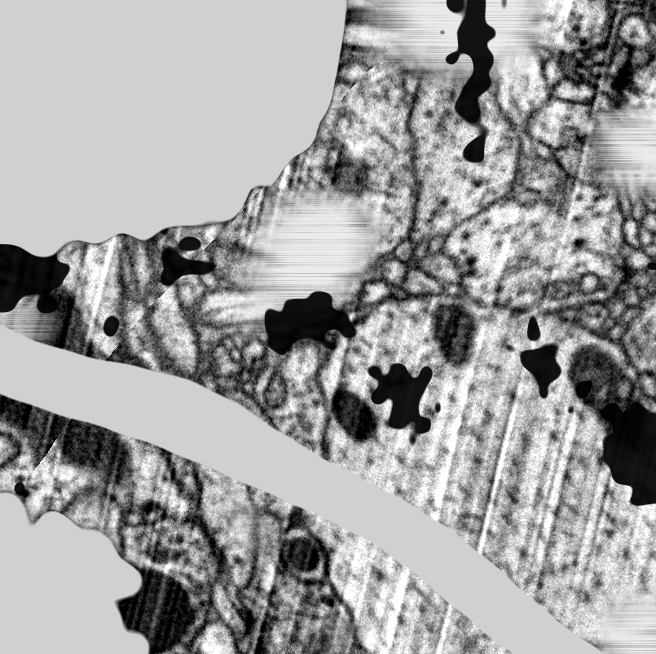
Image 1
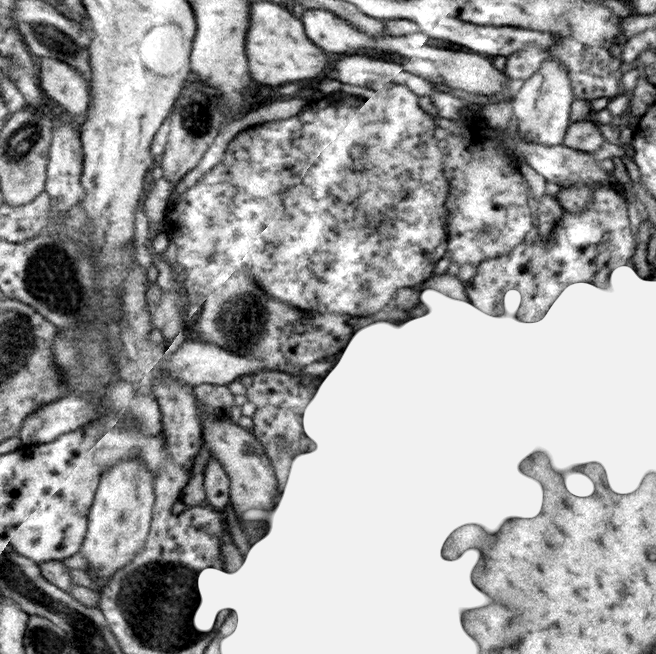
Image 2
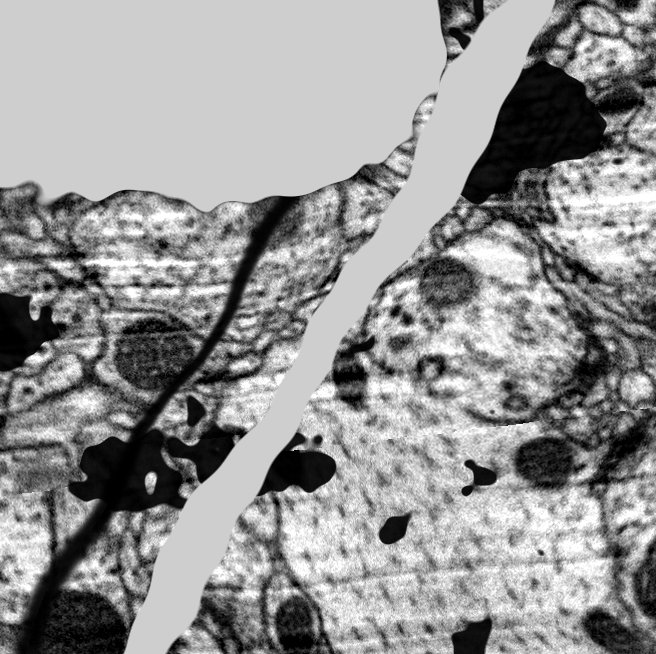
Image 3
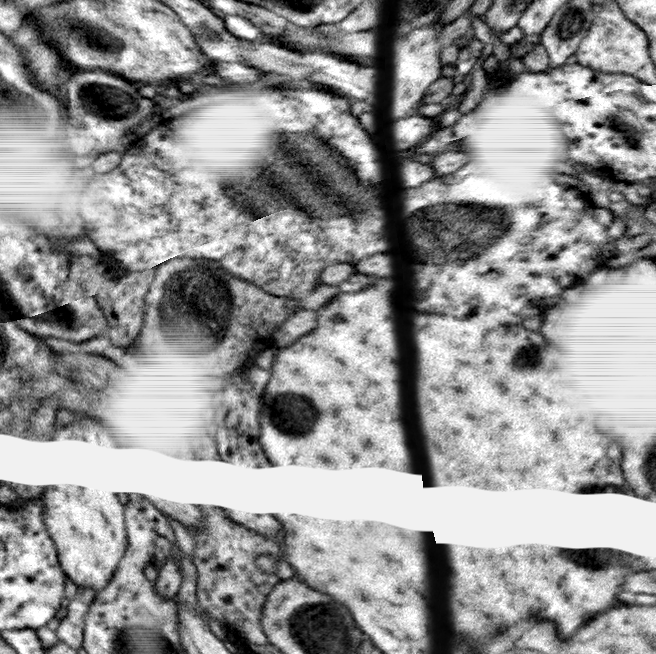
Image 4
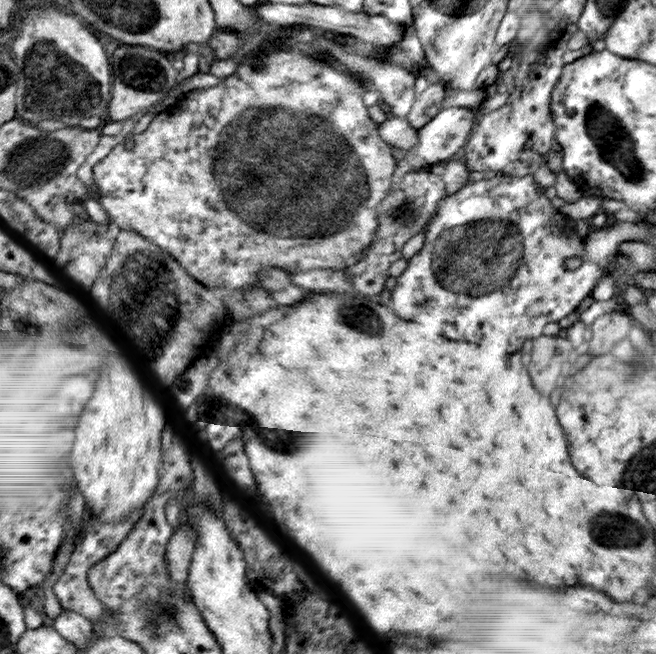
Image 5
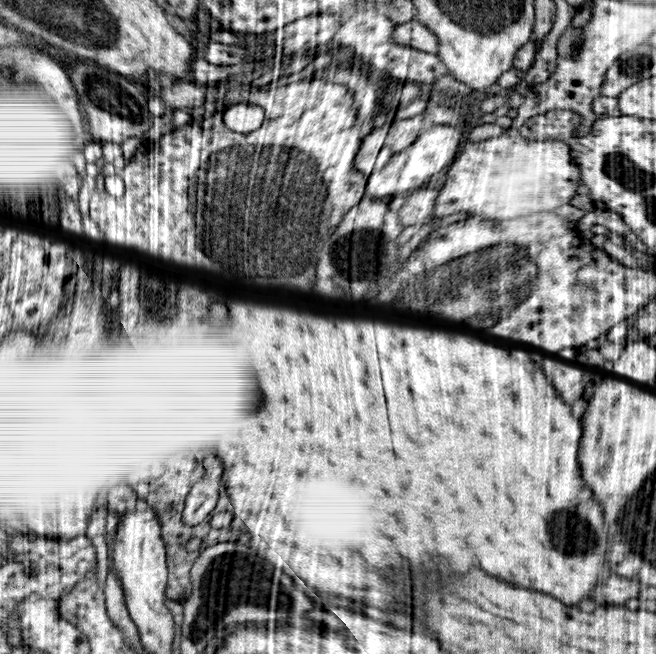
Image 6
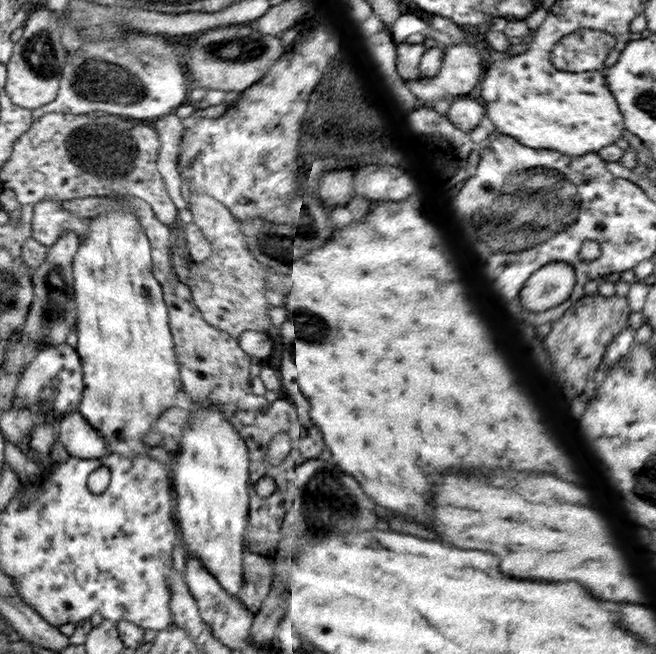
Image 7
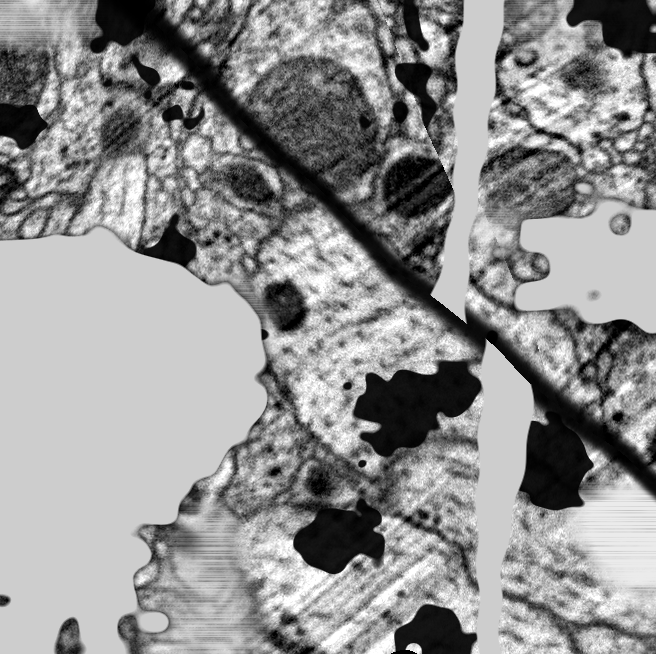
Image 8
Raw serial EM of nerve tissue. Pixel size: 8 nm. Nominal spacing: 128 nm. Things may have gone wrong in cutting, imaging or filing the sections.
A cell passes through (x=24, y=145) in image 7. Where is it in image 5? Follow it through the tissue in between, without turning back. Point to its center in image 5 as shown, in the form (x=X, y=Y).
(x=44, y=163)

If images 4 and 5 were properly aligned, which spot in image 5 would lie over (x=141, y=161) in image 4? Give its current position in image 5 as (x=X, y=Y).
(x=158, y=136)

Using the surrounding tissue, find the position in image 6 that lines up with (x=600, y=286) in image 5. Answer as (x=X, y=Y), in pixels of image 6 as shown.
(x=627, y=308)

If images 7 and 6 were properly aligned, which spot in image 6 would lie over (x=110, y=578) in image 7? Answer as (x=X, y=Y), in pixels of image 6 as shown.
(x=36, y=624)

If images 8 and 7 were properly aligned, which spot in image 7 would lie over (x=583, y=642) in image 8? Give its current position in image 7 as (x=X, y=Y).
(x=604, y=616)

